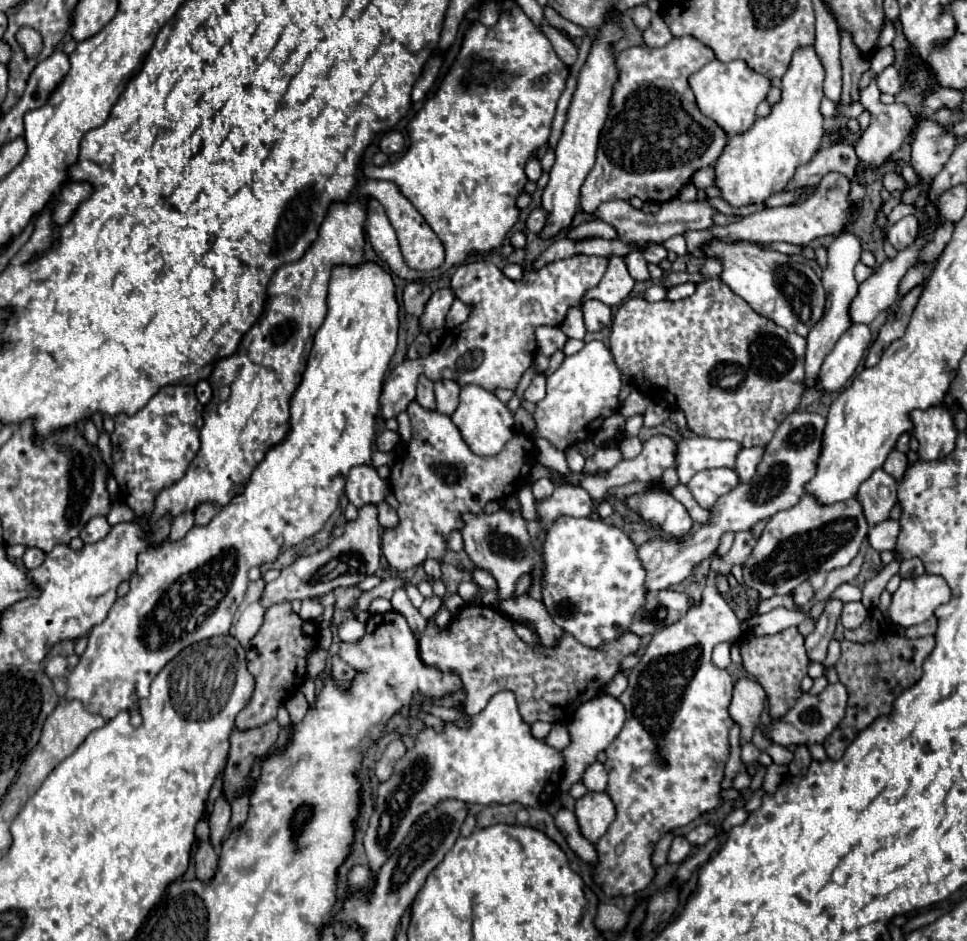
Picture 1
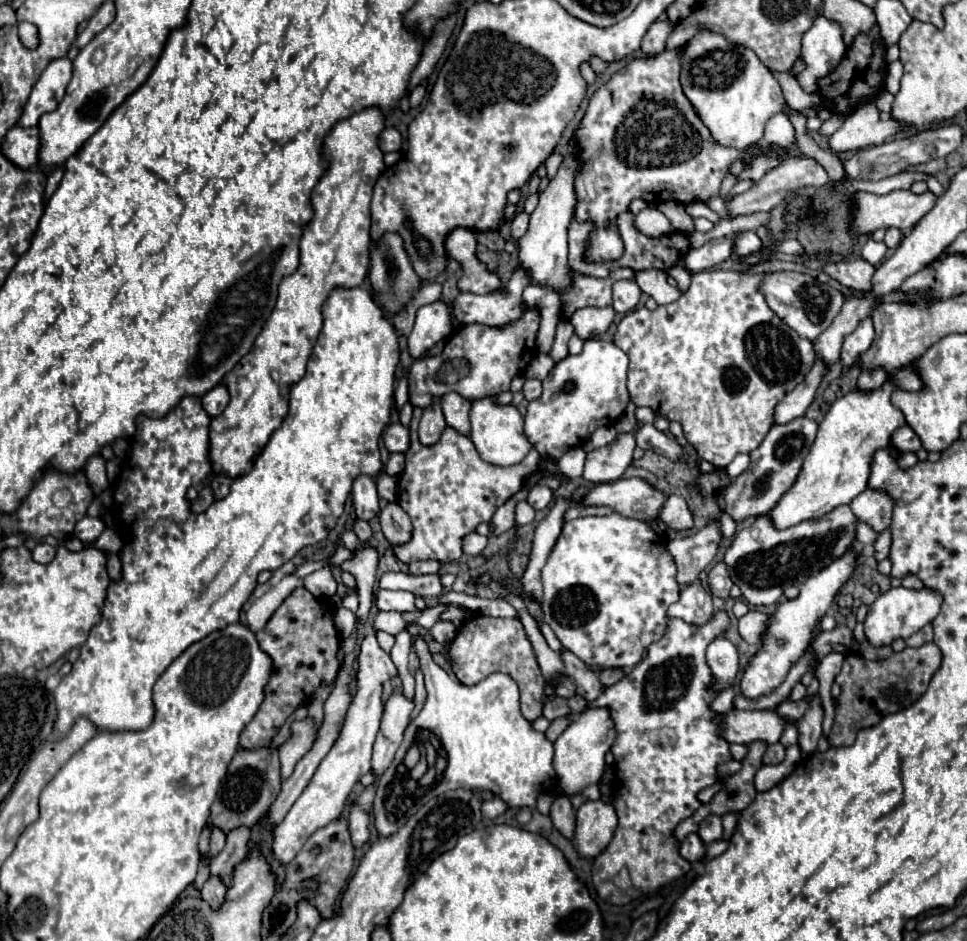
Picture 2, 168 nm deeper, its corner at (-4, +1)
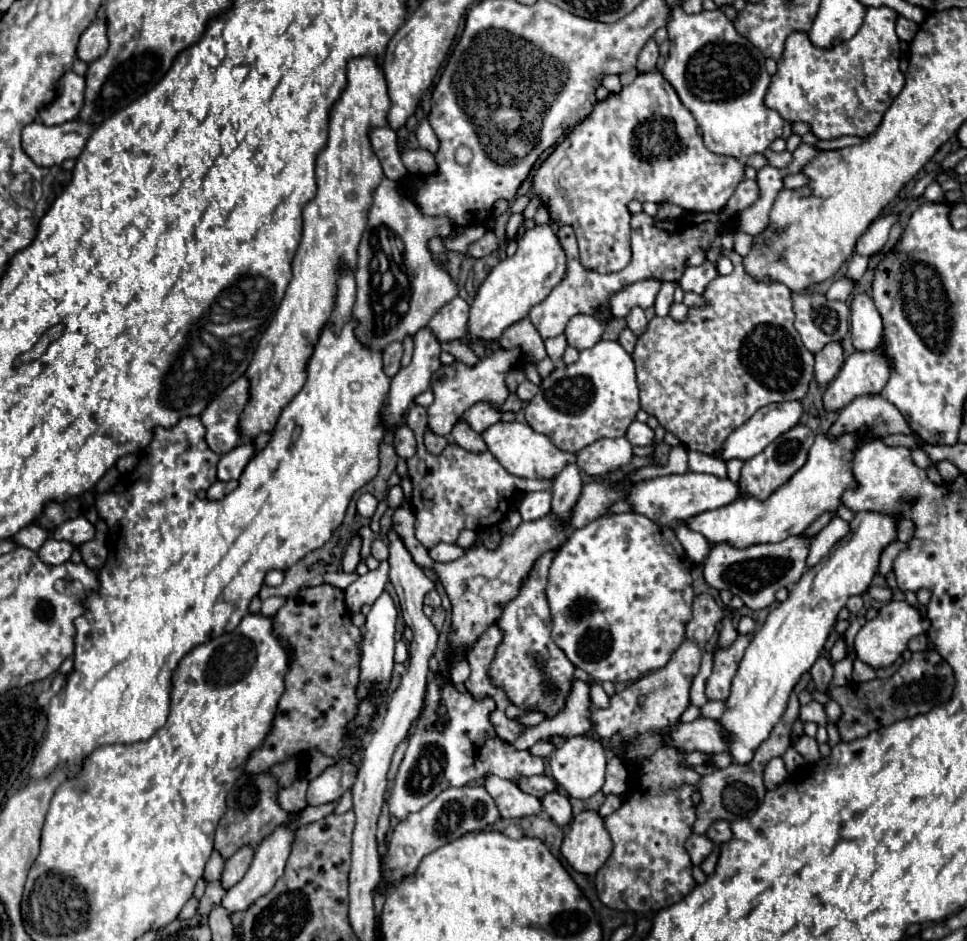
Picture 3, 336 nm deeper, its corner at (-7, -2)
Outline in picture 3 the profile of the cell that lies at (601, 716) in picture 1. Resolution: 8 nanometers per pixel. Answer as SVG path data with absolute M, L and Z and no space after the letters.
M582 735L566 739L550 759L552 777L556 783L574 799L588 799L596 795L604 785L604 771L606 771L606 749L598 739L588 739Z

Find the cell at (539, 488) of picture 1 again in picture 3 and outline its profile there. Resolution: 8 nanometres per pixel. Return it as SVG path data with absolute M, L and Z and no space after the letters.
M536 491L536 493L528 493L518 511L522 515L524 521L534 521L534 519L540 519L544 515L550 513L550 501L552 501L552 495L550 491Z

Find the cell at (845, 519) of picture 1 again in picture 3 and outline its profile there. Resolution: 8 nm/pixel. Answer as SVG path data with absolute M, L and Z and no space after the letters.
M788 537L780 543L752 545L748 549L732 549L730 545L714 545L704 563L704 579L718 591L730 591L738 595L746 607L758 611L774 603L774 593L780 587L790 589L806 571L810 539Z

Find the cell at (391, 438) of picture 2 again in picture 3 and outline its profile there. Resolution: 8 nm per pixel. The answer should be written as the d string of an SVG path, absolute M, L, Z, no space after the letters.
M402 425L400 429L396 429L394 449L402 459L410 459L416 453L416 441L414 441L414 433L410 431L410 427Z

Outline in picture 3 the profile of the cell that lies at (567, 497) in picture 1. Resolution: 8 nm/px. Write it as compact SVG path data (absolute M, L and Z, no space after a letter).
M684 473L684 475L668 475L668 477L656 477L648 481L640 481L634 487L630 487L628 499L640 515L646 515L648 519L660 523L660 525L674 525L676 521L684 521L684 517L694 517L696 513L724 507L740 497L740 485L714 475L700 475L700 473Z

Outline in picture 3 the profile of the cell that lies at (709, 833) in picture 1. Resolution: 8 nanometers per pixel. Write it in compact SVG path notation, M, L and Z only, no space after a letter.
M716 821L716 825L710 825L708 833L706 833L716 845L720 843L726 843L732 839L732 829L730 829L730 823L728 821Z

